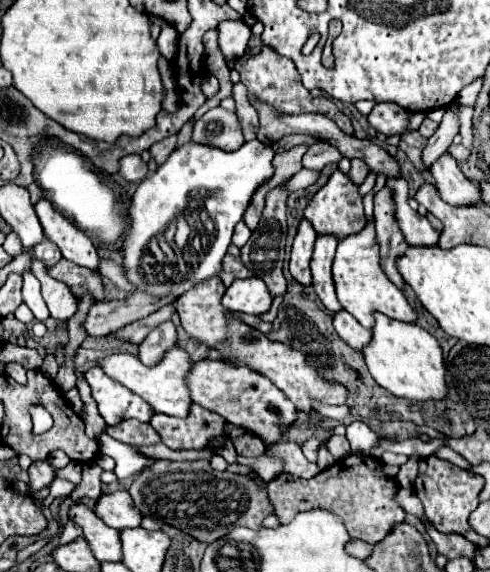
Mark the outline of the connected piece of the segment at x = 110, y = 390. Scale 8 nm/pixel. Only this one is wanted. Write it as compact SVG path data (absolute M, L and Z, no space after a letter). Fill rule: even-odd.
M93 367L85 373L87 383L91 385L93 399L97 401L99 413L107 425L117 425L125 419L137 419L149 423L153 417L153 407L137 397L133 391L125 389L119 381L113 381L101 367Z

